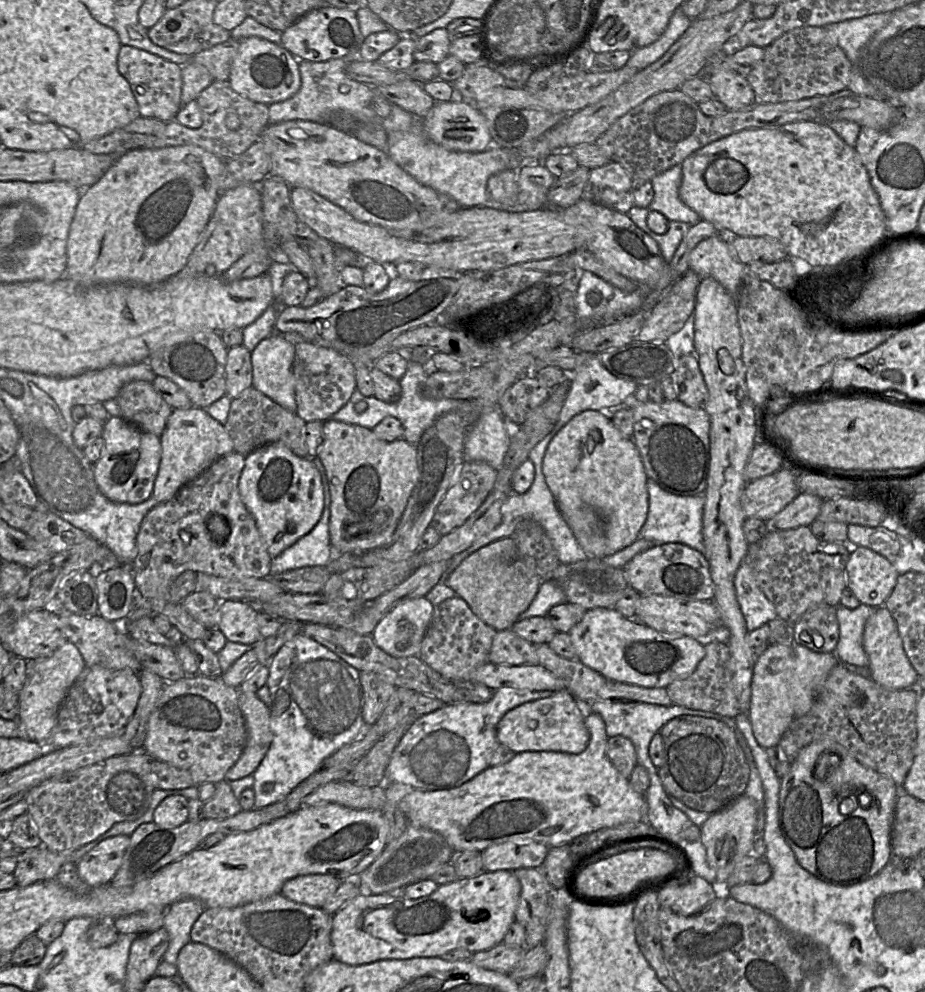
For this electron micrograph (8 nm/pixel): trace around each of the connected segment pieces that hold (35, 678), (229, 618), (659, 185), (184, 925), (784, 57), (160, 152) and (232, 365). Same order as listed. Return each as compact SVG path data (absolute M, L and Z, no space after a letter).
M71 642L63 644L49 657L27 662L28 676L18 694L18 721L23 727L24 737L37 743L44 743L49 740L57 724L59 709L69 689L86 668L86 663L78 648Z
M241 600L220 601L220 623L218 629L228 641L254 645L263 637L259 630L259 612L249 602Z
M677 164L670 169L666 170L665 172L658 174L654 176L651 180L652 182L652 187L654 190L654 199L652 203L648 207L638 207L638 208L647 208L646 212L651 212L651 211L657 211L663 214L669 221L678 221L678 222L684 222L688 224L689 226L694 226L697 225L702 219L700 216L691 208L689 208L687 205L685 205L680 197L679 197L679 188L682 182L682 165Z
M194 898L179 900L165 909L163 928L169 935L169 946L163 961L176 965L180 950L191 941L192 927L204 910L204 904Z
M825 27L790 30L764 48L764 56L746 77L762 103L797 101L847 89L853 64Z
M196 145L168 146L163 148L137 148L119 155L104 176L94 185L83 190L67 240L67 266L65 276L80 285L98 285L112 283L129 283L142 286L160 284L181 271L200 236L211 219L217 201L221 195L221 177L225 169L225 161Z
M243 345L228 348L226 361L226 395L232 400L253 386L251 351Z

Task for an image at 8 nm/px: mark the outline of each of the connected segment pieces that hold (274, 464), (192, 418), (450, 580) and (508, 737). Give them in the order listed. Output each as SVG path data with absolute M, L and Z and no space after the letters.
M282 443L265 445L245 457L238 488L272 559L309 533L320 520L324 509L319 470L311 458L295 455Z
M204 408L173 409L160 437L161 460L152 497L158 503L172 499L188 482L200 476L218 458L234 451L234 444L224 426Z
M512 538L497 540L466 557L455 569L447 573L445 583L469 606L471 611L495 631L510 629L529 607L542 583L535 570L520 557Z
M559 690L547 698L523 703L508 712L497 725L497 740L515 753L525 751L583 752L590 739L584 720L585 707L567 690Z

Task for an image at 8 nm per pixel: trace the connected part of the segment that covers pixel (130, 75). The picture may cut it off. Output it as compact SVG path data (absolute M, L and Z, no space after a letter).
M122 45L118 54L118 70L128 81L142 117L169 122L182 108L182 66L148 51Z

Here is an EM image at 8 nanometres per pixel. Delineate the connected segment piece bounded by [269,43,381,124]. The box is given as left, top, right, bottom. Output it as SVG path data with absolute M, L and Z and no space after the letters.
M362 43L356 49L351 50L348 54L341 58L331 59L322 62L313 62L308 60L299 60L299 72L301 79L301 87L297 93L290 98L275 102L269 105L269 121L272 124L291 121L306 120L316 123L328 123L328 115L335 110L345 110L362 120L380 120L376 113L370 108L370 101L375 95L375 90L371 86L355 81L347 75L347 66L361 60L360 49Z

